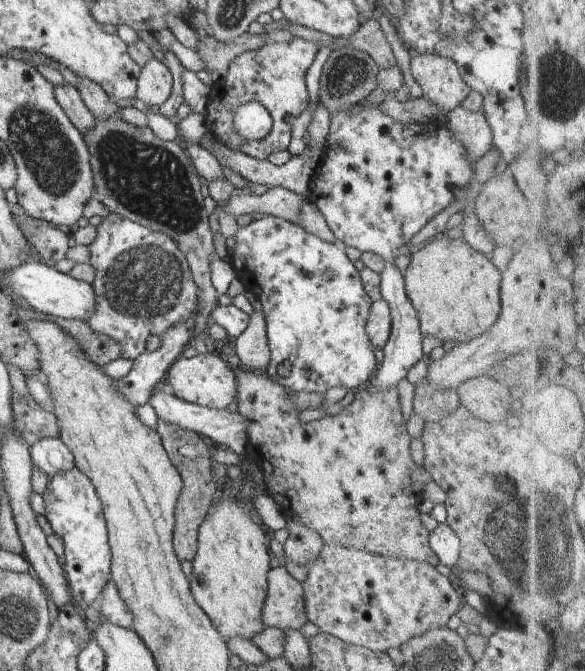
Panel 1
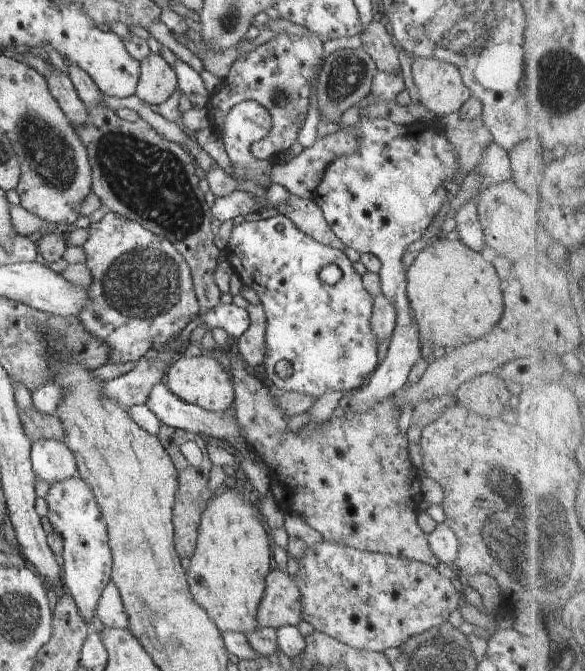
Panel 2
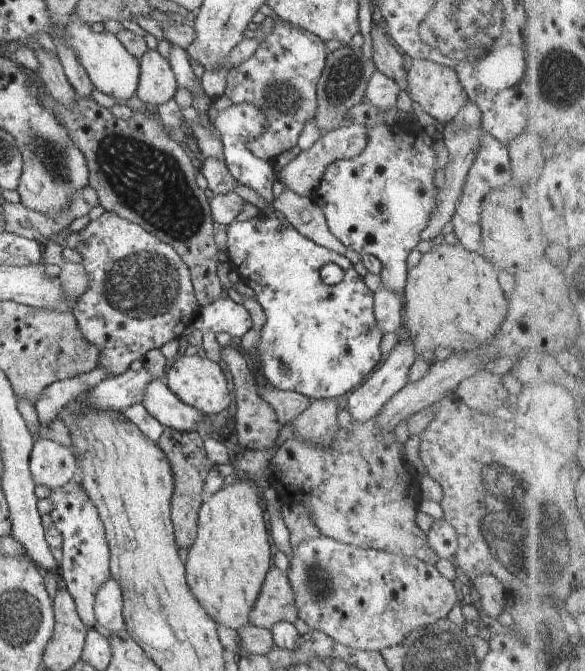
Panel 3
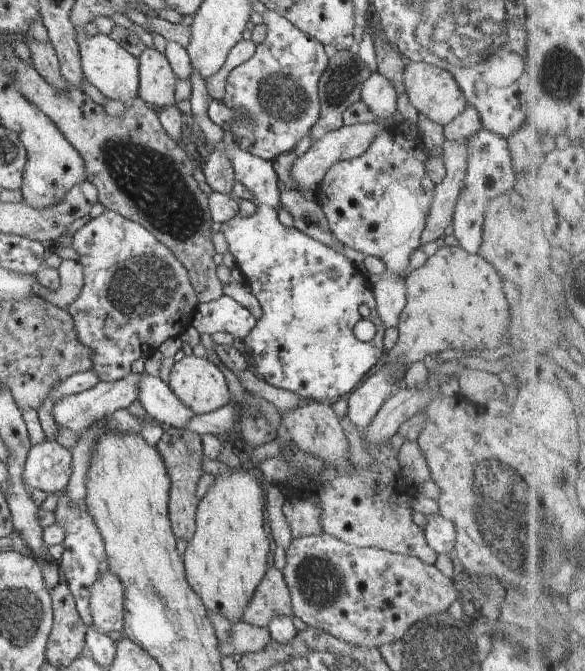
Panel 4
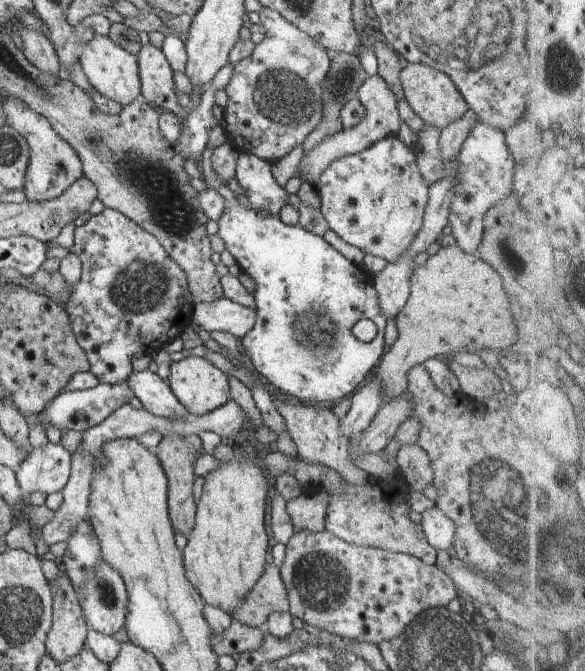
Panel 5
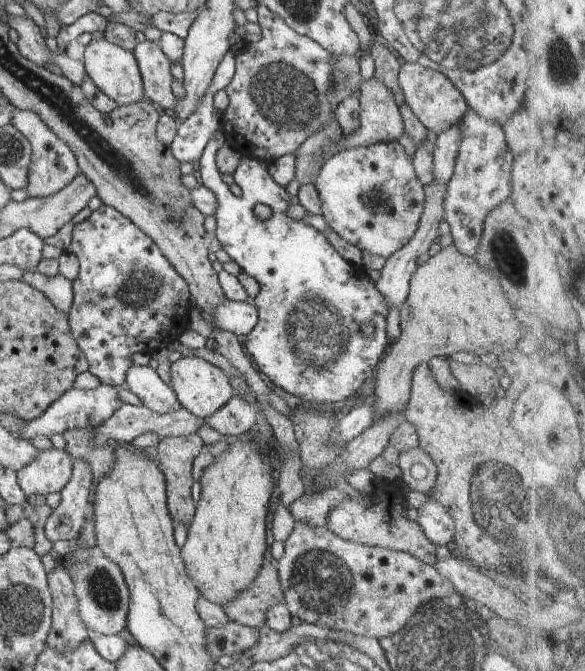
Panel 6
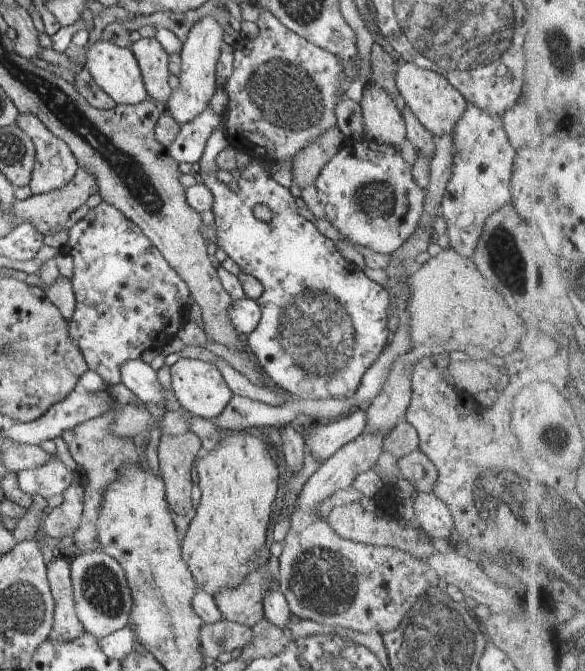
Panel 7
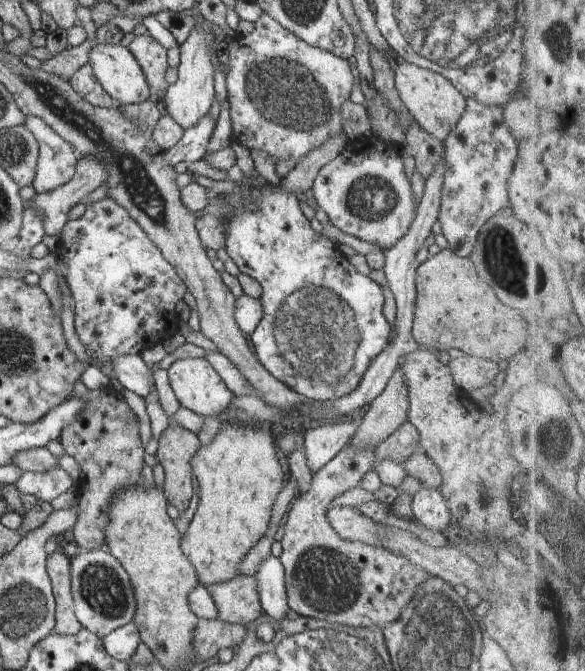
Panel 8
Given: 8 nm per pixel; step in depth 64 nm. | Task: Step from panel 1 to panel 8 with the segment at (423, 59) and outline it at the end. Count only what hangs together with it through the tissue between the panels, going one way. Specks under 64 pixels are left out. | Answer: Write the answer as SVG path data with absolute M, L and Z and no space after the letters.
M408 62L397 66L394 78L402 102L420 128L439 141L444 141L466 108L465 96L444 75Z

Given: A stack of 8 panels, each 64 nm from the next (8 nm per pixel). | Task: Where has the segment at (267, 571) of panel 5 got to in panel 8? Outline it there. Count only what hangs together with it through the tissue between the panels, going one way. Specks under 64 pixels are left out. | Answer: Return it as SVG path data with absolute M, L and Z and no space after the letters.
M239 574L207 590L216 606L219 622L246 627L263 614L255 576Z

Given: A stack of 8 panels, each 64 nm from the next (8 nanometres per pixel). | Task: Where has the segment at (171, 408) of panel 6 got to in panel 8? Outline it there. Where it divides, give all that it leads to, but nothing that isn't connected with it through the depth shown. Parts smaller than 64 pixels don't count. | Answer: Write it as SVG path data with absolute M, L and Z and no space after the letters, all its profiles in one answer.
M140 354L122 355L107 365L125 389L138 394L144 400L150 394L156 394L156 388L152 389L152 385L155 386L153 372L148 370Z

